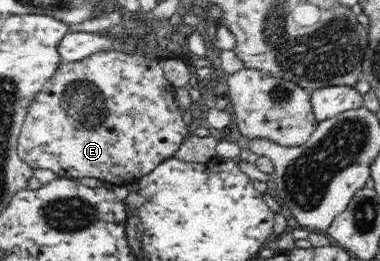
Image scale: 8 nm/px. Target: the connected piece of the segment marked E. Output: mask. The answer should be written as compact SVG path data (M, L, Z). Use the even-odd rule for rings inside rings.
M103 50L89 55L89 58L74 62L61 62L56 74L45 83L43 90L35 97L34 104L30 106L28 117L25 119L23 128L18 137L17 154L29 168L51 169L59 178L80 179L82 177L95 177L111 184L126 185L135 182L140 177L153 171L157 164L175 158L184 139L187 137L187 126L183 122L183 112L175 102L176 89L164 77L159 60L150 59L137 54L126 54L119 50Z

